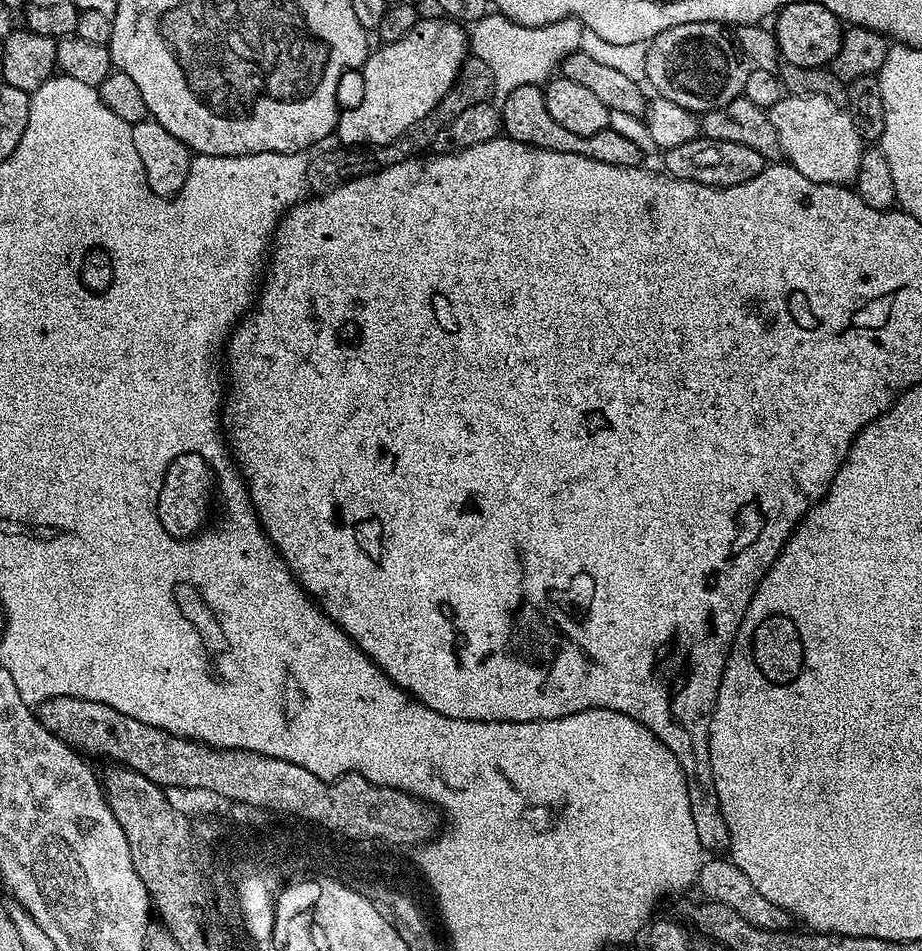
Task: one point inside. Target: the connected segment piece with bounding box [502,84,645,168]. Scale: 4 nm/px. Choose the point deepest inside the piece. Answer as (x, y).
(525, 119)

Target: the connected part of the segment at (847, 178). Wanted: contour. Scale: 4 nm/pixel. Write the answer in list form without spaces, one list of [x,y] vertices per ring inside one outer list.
[[[785,95],[773,108],[767,109],[768,120],[776,131],[776,143],[780,146],[783,159],[806,178],[819,184],[851,185],[858,174],[858,162],[865,145],[858,129],[854,126],[852,116],[847,110],[838,107],[825,96]]]

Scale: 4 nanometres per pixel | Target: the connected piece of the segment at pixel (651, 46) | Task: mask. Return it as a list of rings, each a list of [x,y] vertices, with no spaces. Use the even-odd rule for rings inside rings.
[[[707,20],[670,26],[670,30],[662,30],[662,34],[647,41],[646,47],[646,80],[652,83],[657,97],[703,114],[744,95],[750,65],[725,25]]]

